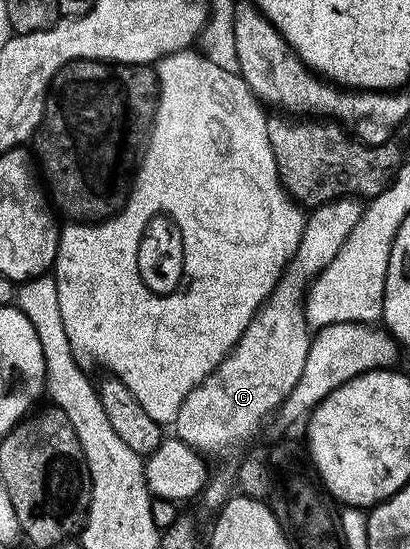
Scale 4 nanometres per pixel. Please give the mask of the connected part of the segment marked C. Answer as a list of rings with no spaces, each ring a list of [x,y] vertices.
[[[340,197],[309,213],[298,250],[284,268],[274,290],[227,357],[183,399],[174,425],[175,439],[186,442],[208,458],[228,456],[238,451],[271,413],[279,411],[306,366],[312,337],[304,312],[307,291],[341,252],[346,238],[360,221],[363,209],[359,199]]]

